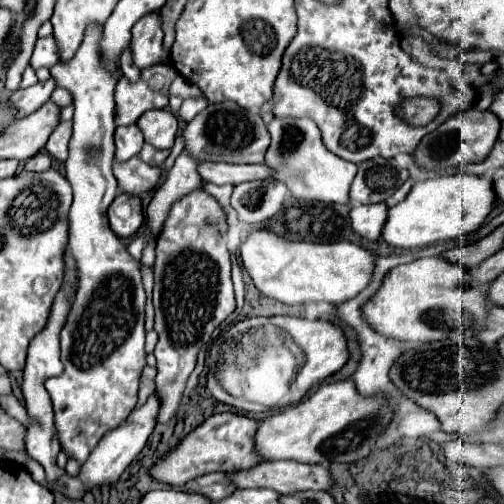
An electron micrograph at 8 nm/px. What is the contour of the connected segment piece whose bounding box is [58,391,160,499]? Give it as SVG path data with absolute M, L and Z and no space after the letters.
M156 391L150 393L148 401L142 407L132 409L132 413L128 415L128 419L124 419L124 423L120 423L120 427L116 427L114 431L108 431L100 443L96 445L96 449L90 453L88 461L82 465L80 475L78 477L68 477L64 475L58 483L58 491L62 491L66 497L70 499L80 499L84 491L88 491L94 485L102 485L102 483L116 483L118 477L124 473L124 469L130 465L130 461L142 451L142 447L146 445L150 433L156 427L156 407L160 407L160 403L156 403Z

